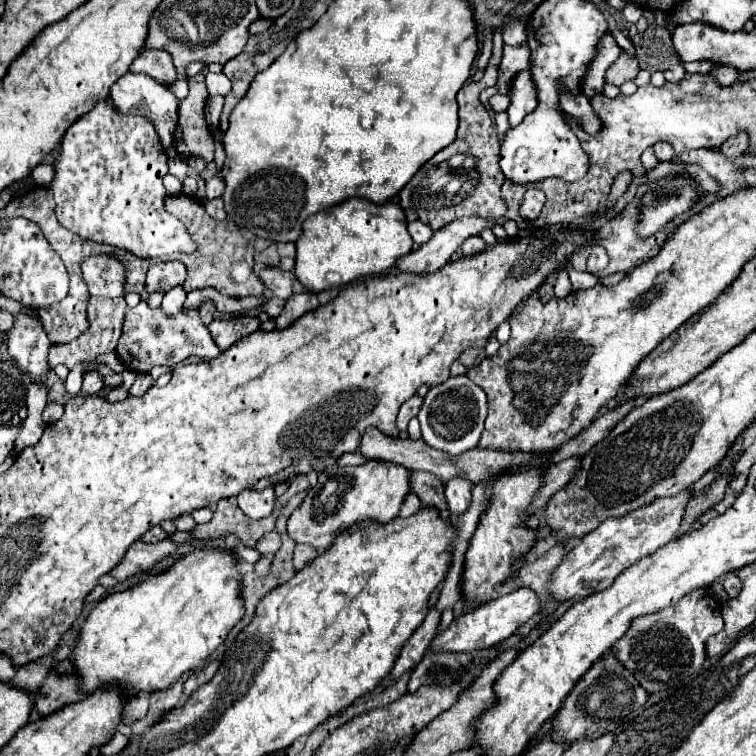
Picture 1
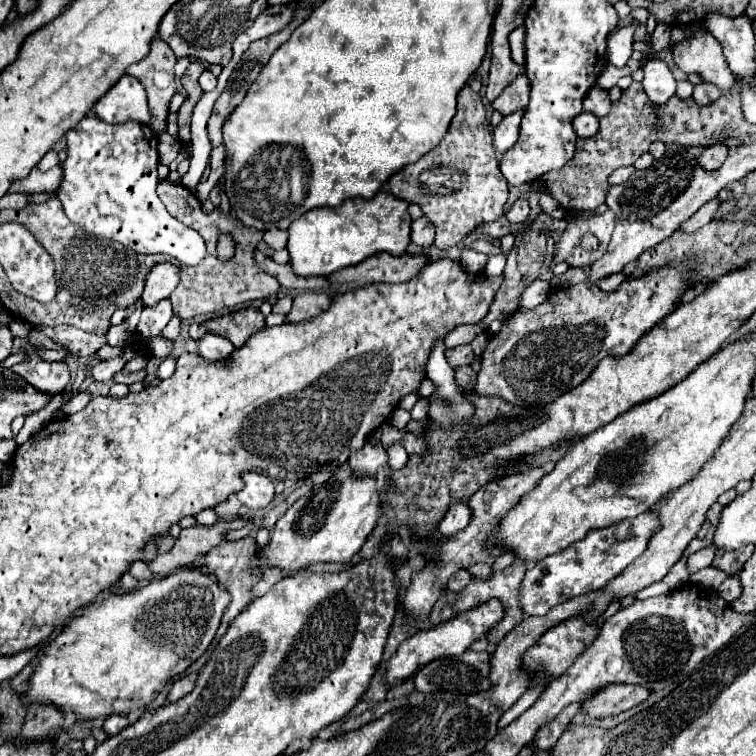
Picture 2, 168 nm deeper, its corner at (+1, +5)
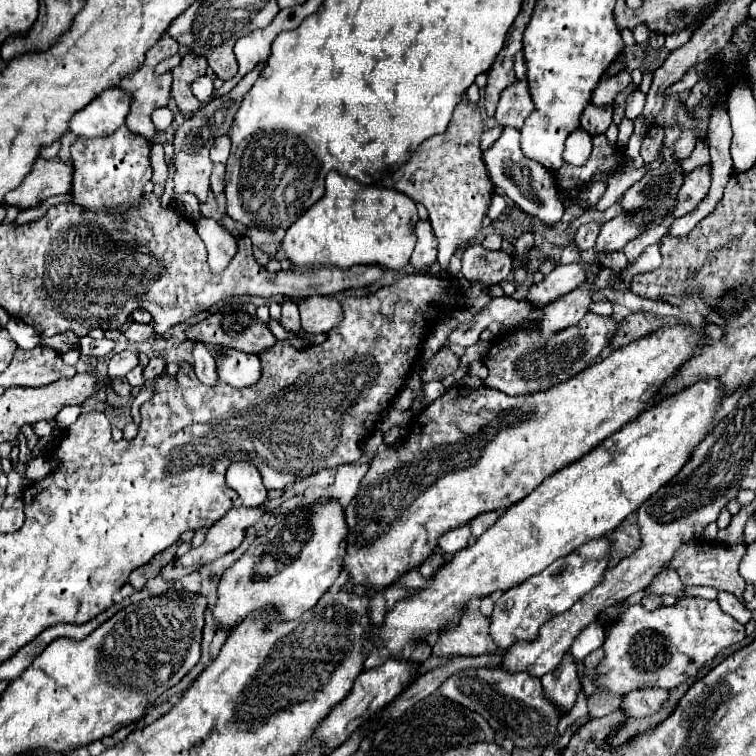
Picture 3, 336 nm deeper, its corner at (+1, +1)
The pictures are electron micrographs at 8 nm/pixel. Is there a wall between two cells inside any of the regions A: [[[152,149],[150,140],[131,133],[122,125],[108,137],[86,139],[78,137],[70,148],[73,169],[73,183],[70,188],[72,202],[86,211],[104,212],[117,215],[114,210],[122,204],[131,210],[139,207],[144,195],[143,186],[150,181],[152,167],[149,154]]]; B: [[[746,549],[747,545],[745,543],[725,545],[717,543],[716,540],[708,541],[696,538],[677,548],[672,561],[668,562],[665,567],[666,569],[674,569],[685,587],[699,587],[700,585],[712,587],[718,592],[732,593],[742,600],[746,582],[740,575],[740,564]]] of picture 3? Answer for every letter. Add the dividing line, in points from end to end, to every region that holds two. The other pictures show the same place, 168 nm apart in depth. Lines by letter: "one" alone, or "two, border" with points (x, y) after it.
A: one
B: one

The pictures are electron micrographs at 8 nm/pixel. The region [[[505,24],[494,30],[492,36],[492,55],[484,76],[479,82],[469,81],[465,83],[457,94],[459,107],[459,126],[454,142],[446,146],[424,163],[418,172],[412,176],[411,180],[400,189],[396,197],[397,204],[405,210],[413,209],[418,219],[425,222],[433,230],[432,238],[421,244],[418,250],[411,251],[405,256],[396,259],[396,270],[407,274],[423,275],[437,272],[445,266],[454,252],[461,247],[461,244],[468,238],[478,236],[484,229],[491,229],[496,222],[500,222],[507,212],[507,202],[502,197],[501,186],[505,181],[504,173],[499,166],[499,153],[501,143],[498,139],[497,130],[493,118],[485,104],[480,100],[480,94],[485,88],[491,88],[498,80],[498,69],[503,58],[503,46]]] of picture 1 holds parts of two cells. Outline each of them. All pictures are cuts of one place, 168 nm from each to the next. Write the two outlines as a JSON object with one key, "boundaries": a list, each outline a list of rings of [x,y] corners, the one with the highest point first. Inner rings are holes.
{"boundaries":[[[[505,24],[494,30],[492,36],[492,55],[484,76],[479,82],[469,81],[465,83],[457,94],[457,103],[459,107],[459,126],[454,142],[446,146],[424,163],[418,172],[412,176],[411,180],[400,189],[396,197],[397,204],[405,210],[413,209],[418,219],[430,226],[431,230],[437,231],[445,229],[450,222],[455,222],[464,217],[480,217],[483,220],[493,220],[500,222],[507,212],[507,202],[502,197],[501,186],[505,181],[504,173],[499,166],[499,153],[501,143],[498,139],[497,130],[493,118],[485,104],[480,100],[480,94],[485,88],[491,88],[498,80],[498,69],[500,61],[503,58],[503,46]]],[[[464,217],[450,222],[445,229],[433,231],[432,238],[421,244],[418,250],[396,259],[396,270],[414,275],[437,272],[451,261],[450,258],[463,242],[480,235],[484,229],[491,229],[495,223],[480,217]]]]}

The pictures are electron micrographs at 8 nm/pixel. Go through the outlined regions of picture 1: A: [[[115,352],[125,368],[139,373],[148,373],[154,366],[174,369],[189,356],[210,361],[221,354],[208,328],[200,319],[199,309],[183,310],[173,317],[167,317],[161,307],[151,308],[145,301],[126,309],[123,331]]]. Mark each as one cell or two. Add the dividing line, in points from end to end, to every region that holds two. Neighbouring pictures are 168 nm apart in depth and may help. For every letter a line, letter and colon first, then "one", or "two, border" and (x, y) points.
A: one

